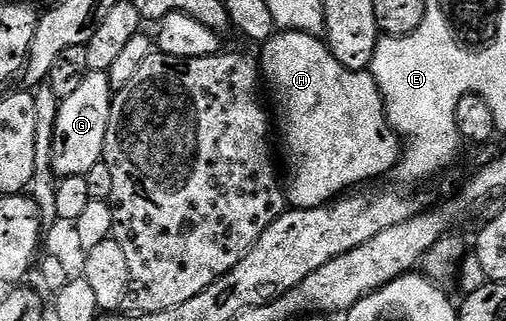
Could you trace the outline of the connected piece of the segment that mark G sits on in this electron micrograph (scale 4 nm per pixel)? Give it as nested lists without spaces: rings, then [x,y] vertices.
[[[106,73],[85,75],[81,88],[60,100],[53,131],[53,171],[56,177],[86,177],[87,172],[103,159],[112,100],[111,79]]]

